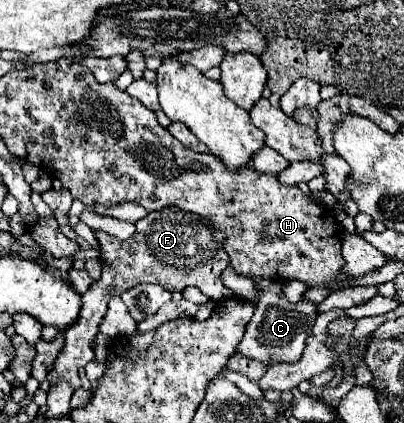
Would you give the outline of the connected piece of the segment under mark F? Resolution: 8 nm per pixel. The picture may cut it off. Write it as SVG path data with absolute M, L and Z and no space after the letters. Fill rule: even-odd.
M167 207L137 221L135 235L127 241L121 241L105 231L95 231L95 237L99 241L101 257L105 259L103 275L83 293L81 319L65 331L65 347L55 361L55 367L47 375L49 385L55 385L55 381L63 377L73 391L81 387L81 379L77 375L79 369L95 357L91 339L97 335L97 327L107 313L107 303L111 297L121 295L139 283L155 283L169 291L183 291L185 287L193 285L201 289L211 301L233 295L221 281L221 273L229 267L229 257L223 247L223 233L195 213Z

